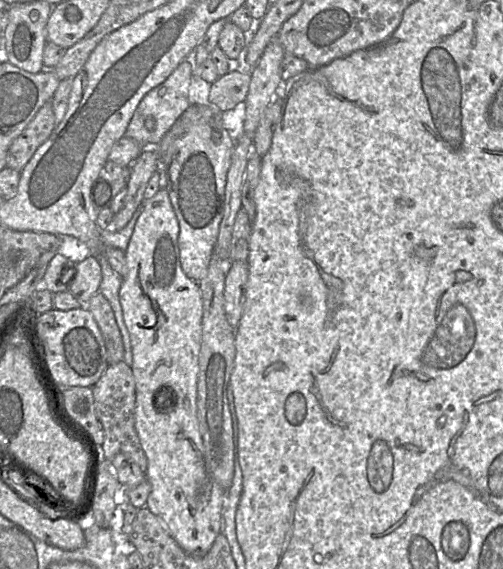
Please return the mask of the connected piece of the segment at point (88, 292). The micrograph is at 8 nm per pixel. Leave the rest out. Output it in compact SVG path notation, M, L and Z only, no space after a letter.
M89 256L85 260L68 267L64 275L64 284L81 304L87 304L100 289L102 280L101 267L96 257Z

